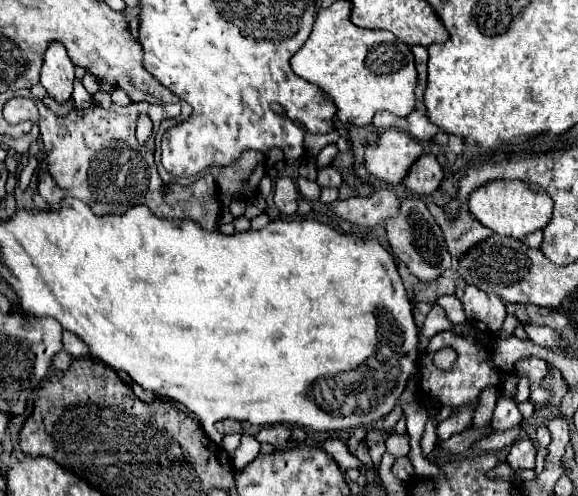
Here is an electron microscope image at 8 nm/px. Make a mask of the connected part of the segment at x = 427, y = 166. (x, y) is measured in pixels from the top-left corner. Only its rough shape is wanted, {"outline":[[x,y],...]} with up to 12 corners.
{"outline":[[430,153],[418,157],[402,185],[430,195],[442,181],[442,167]]}

